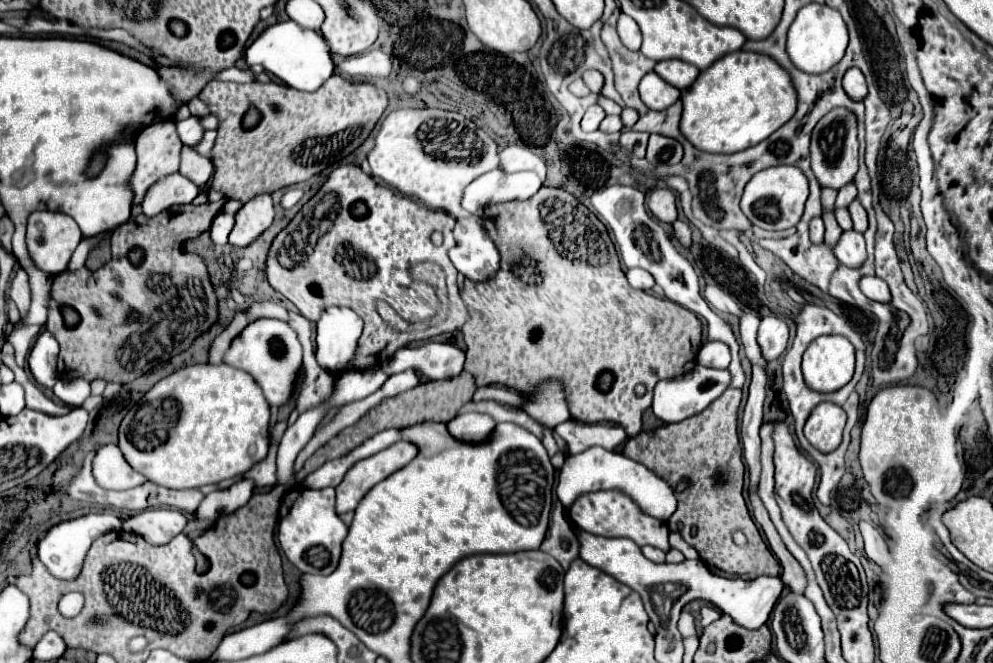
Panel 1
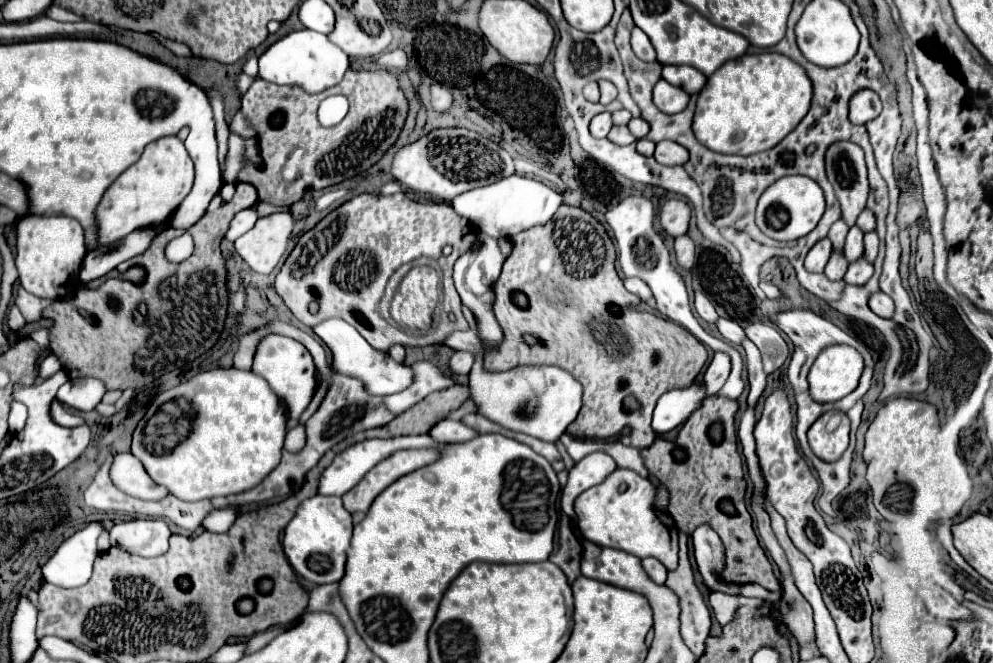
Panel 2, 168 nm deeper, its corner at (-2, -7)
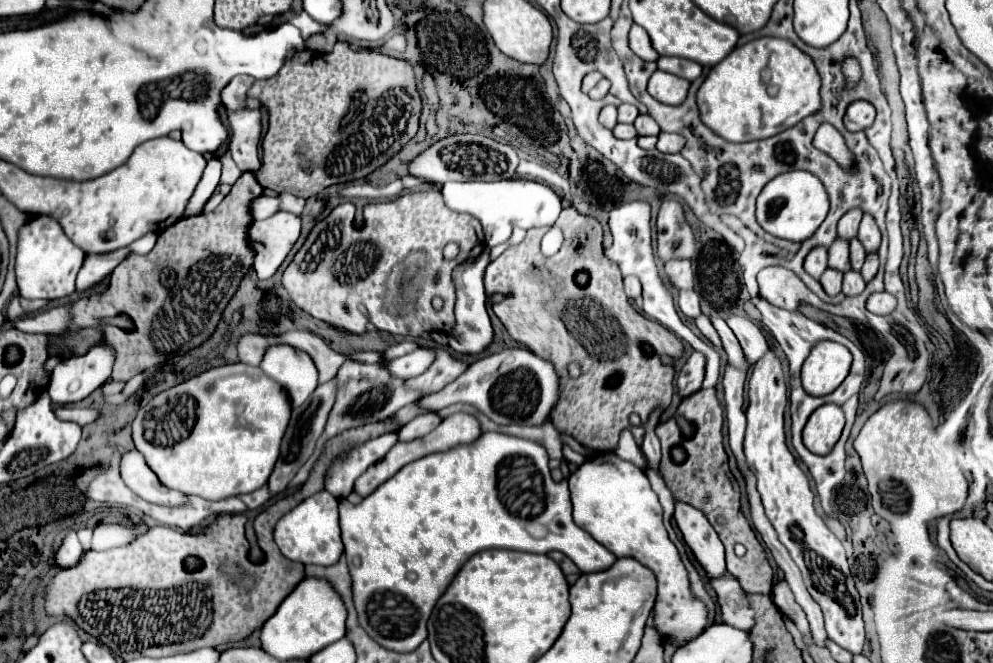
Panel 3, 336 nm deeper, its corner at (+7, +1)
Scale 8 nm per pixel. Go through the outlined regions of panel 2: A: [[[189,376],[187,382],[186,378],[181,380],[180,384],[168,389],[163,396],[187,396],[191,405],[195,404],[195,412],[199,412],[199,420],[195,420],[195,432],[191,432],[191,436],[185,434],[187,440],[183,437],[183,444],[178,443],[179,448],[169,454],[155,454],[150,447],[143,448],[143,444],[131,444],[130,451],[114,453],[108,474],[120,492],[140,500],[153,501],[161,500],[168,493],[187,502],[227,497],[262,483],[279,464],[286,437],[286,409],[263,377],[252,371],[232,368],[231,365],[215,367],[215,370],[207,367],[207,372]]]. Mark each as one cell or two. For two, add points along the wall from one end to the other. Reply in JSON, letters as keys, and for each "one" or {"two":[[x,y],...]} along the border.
{"A":{"two":[[130,450],[142,463],[144,471],[150,478],[162,485],[168,492]]}}

